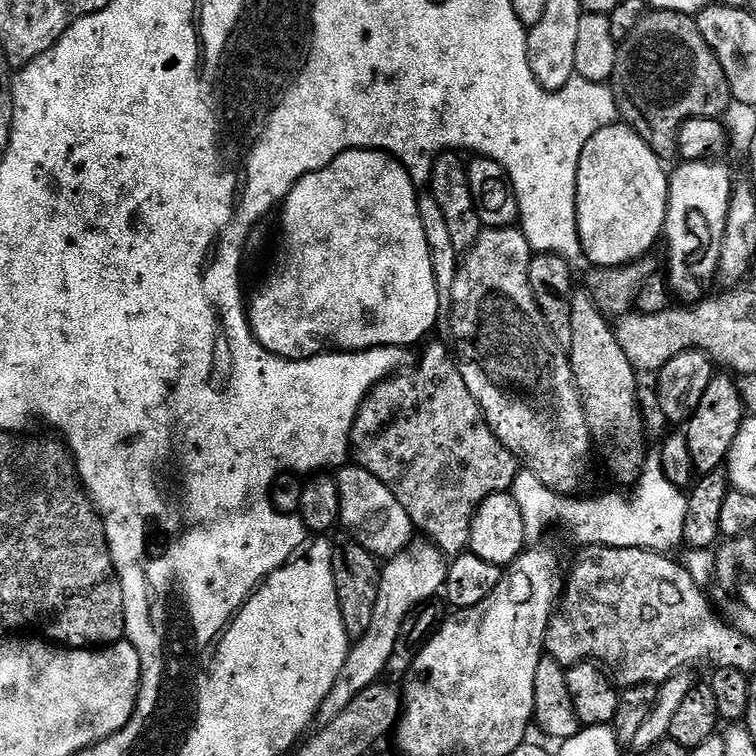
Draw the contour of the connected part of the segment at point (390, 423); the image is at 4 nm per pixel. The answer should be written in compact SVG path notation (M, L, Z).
M432 344L424 352L424 357L417 362L416 368L413 366L405 367L403 370L391 375L387 380L381 380L364 400L360 412L356 415L356 424L352 427L351 447L354 449L354 460L357 465L380 479L395 494L399 502L406 508L412 518L415 527L425 532L429 536L431 543L438 546L439 551L444 554L460 554L471 545L472 542L472 520L475 519L477 512L480 511L482 502L490 498L495 492L507 492L513 487L518 473L517 453L496 436L496 431L492 429L488 422L488 417L480 408L480 403L474 398L474 394L466 386L466 378L460 372L460 364L457 357L444 344Z

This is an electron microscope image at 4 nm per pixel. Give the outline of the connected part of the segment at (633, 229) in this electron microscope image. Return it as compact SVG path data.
M617 122L600 128L598 134L594 134L594 138L590 138L590 142L586 142L586 150L582 150L582 158L578 166L578 190L576 191L576 217L578 218L578 234L580 235L580 246L583 255L589 256L591 262L597 268L613 268L614 266L622 266L623 264L633 264L635 260L640 260L644 256L649 255L653 251L652 247L656 244L656 239L665 235L664 223L668 220L668 177L669 173L664 172L665 161L653 150L651 145L647 143L632 128L623 122Z

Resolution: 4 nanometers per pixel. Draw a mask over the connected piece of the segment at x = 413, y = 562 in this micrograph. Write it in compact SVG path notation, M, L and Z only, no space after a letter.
M416 546L411 550L400 552L381 567L376 614L370 618L366 634L351 645L346 662L342 666L342 674L338 674L334 690L330 690L330 694L320 707L321 721L327 722L336 718L350 702L354 701L360 691L377 683L387 673L388 664L394 660L396 646L409 616L422 602L433 599L432 592L439 593L443 589L444 582L448 578L448 564L435 547L427 547Z

